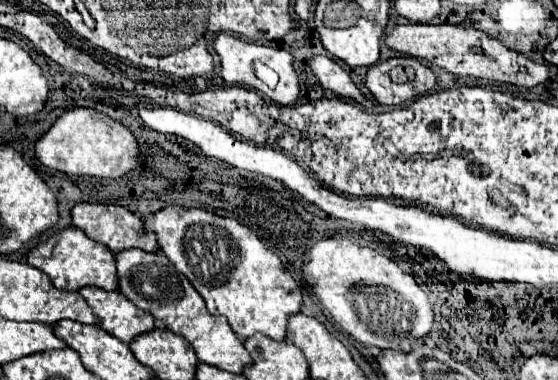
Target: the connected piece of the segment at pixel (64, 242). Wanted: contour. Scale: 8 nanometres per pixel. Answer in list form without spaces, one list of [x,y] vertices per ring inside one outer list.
[[[75,227],[63,229],[61,233],[53,235],[49,241],[37,245],[29,253],[27,263],[41,269],[43,273],[47,273],[57,289],[79,291],[87,285],[91,285],[91,287],[101,287],[105,291],[117,291],[115,253],[109,247],[89,239],[81,229],[75,229]]]

